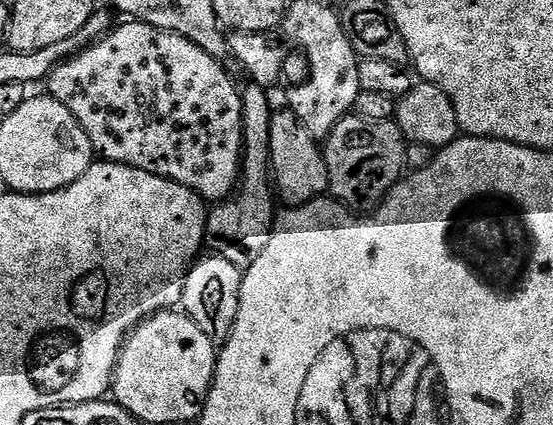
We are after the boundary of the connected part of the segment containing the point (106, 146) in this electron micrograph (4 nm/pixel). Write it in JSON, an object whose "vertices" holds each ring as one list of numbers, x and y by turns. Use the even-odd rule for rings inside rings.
{"vertices":[[138,21,125,22,127,23,120,22,109,34,102,35,96,43,89,45,89,49,77,53,72,59,66,59,61,65,57,65,45,80,46,94,61,101,61,105,65,105,65,109,69,109,69,113,73,113,73,117,77,117,77,121,81,121,81,129,85,129,85,133,89,133,89,141,100,160,129,165,141,169,145,173,153,173,157,177,172,179,193,189,204,201,222,201,228,198,239,182,239,173,243,165,243,97,240,84,237,85,231,80,230,73,223,68,224,60,211,57,193,41,187,40,175,32,154,28,151,24]]}

